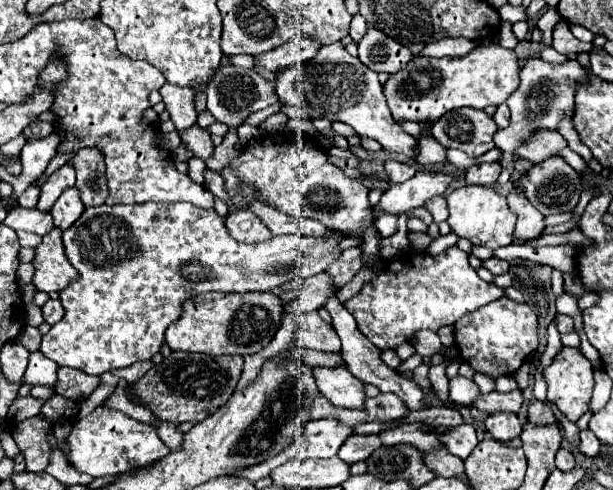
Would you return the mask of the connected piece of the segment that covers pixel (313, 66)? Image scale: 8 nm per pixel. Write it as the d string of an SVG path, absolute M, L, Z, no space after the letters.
M340 43L320 47L316 57L284 69L284 73L276 73L276 77L276 93L280 93L280 103L296 105L312 119L324 117L328 121L348 123L358 135L376 139L386 151L402 153L408 159L416 157L416 139L404 133L394 121L386 105L382 85L378 83L378 75L362 65L358 57L348 55Z

